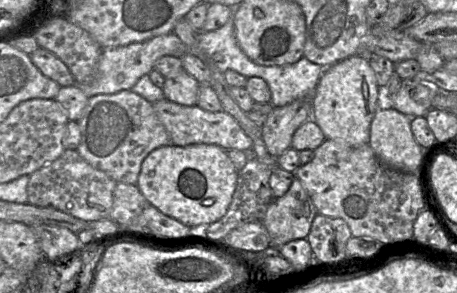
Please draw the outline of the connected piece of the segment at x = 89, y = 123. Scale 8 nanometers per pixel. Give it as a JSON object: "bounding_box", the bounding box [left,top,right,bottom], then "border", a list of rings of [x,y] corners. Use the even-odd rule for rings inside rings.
{"bounding_box":[76,90,173,185],"border":[[[131,90],[88,98],[77,123],[81,140],[76,152],[116,183],[136,185],[141,164],[146,156],[155,148],[173,145],[169,133],[154,111],[153,104]]]}

